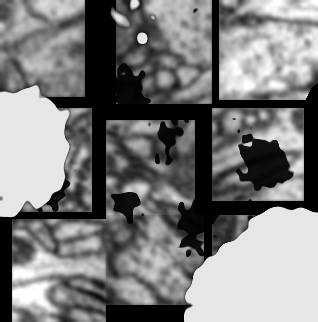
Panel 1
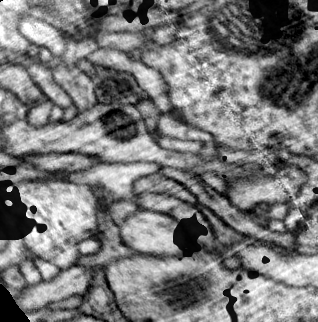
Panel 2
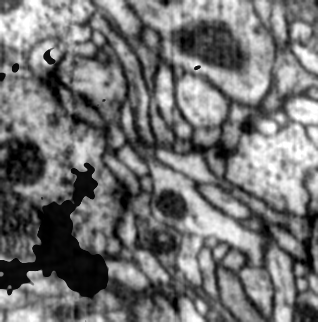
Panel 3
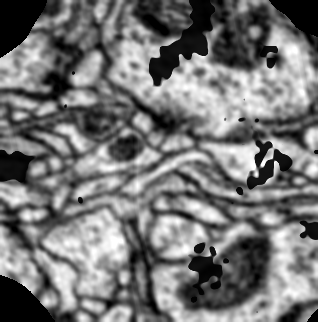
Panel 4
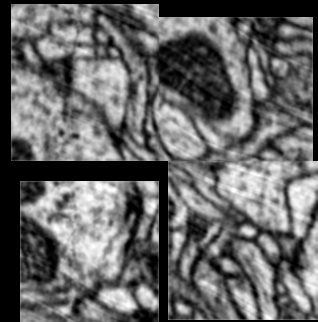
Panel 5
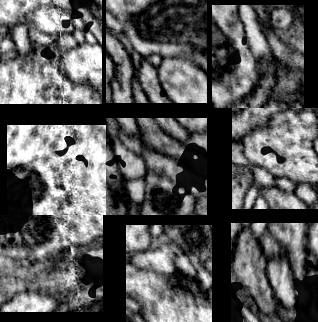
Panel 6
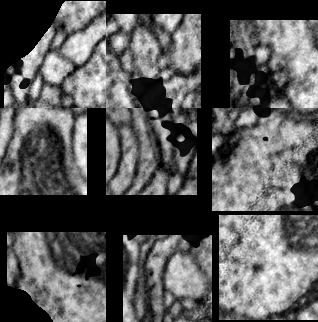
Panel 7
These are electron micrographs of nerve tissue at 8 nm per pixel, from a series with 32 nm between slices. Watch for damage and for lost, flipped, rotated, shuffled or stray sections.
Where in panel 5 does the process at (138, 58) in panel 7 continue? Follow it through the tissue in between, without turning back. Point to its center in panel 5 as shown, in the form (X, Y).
(259, 271)

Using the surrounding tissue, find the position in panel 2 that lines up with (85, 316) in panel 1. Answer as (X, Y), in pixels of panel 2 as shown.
(164, 203)

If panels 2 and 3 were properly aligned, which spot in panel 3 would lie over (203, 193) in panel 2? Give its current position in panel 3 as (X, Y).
(139, 104)

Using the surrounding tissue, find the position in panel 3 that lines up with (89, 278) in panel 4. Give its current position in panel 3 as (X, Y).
(298, 155)

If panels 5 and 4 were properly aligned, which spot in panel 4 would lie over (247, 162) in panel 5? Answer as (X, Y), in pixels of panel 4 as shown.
(116, 254)

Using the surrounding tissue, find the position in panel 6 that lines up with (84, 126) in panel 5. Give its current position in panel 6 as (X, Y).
(87, 137)

